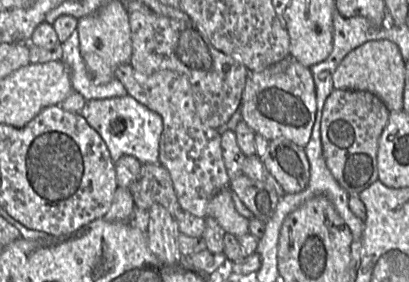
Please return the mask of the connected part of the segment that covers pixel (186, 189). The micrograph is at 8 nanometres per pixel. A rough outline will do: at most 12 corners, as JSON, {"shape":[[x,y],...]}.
{"shape":[[115,77],[163,119],[159,162],[181,208],[206,217],[229,187],[218,129],[195,108],[189,78]]}

